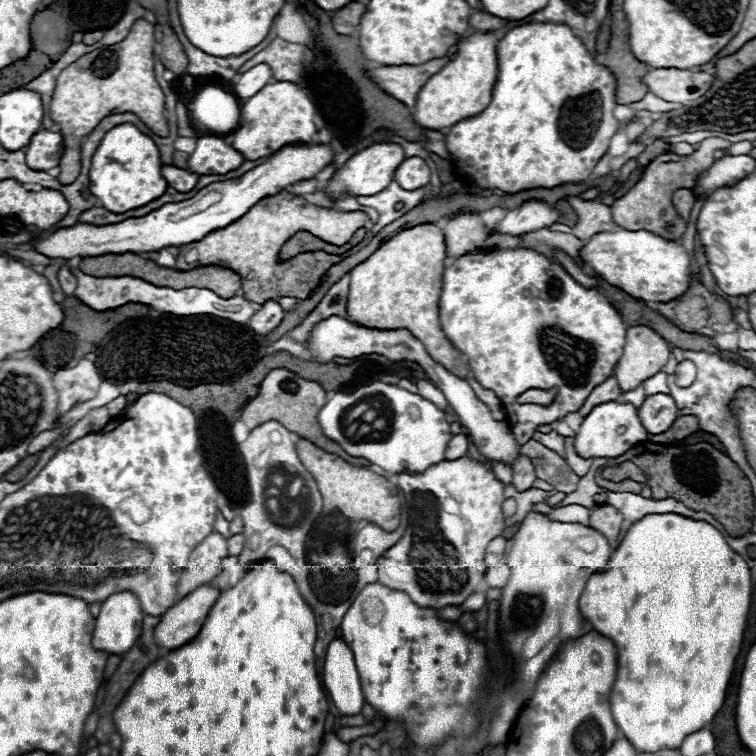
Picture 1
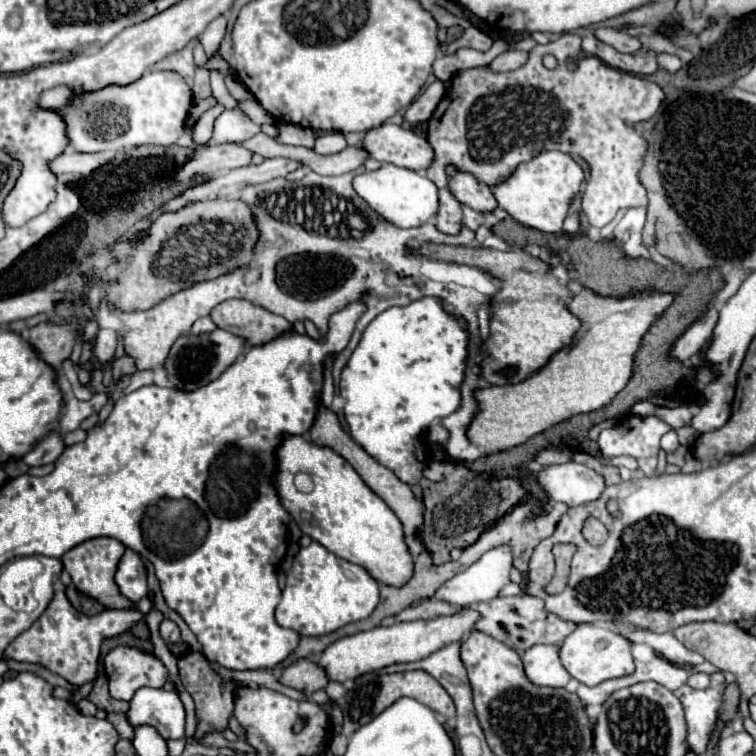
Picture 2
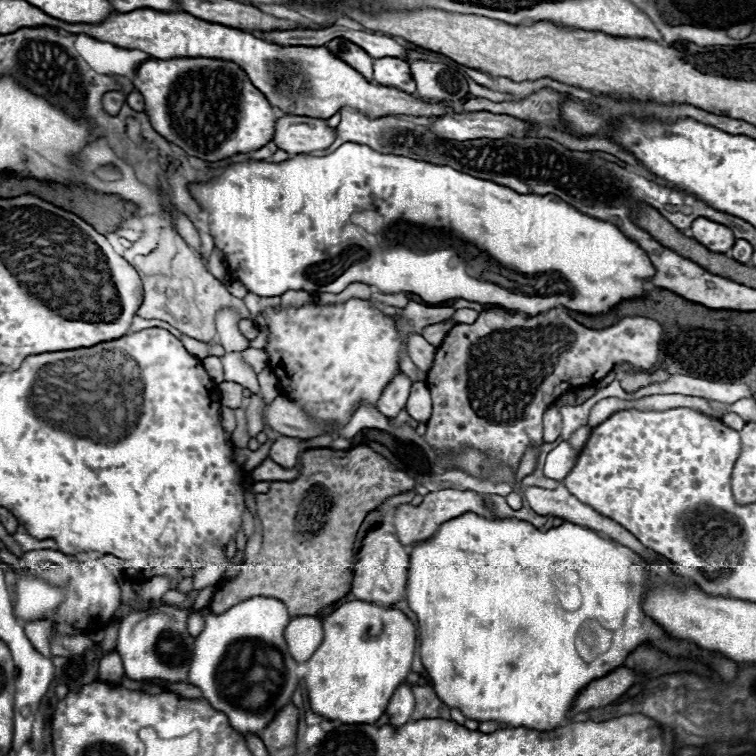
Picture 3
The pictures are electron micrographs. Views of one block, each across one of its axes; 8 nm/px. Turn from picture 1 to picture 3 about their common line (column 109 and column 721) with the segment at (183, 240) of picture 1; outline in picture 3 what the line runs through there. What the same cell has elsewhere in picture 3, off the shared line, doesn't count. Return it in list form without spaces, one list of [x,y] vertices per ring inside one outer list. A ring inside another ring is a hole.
[[[696,218],[692,222],[692,232],[694,232],[694,240],[702,242],[702,246],[706,246],[708,250],[714,250],[718,254],[724,254],[736,242],[730,228],[718,224],[718,222],[712,222],[708,218]]]

